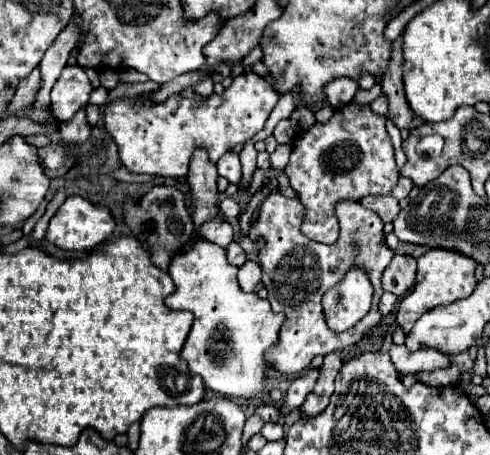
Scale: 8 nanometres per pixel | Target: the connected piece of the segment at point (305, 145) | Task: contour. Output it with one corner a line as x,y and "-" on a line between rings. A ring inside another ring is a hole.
349,103
335,111
327,123
315,123
295,139
285,173
291,189
297,191
297,199
305,207
301,231
309,239
327,245
337,241
339,223
335,217
335,203
343,199
359,201
367,195
391,195
391,189
397,185
399,171
385,121
387,119
375,115
369,105
355,107

